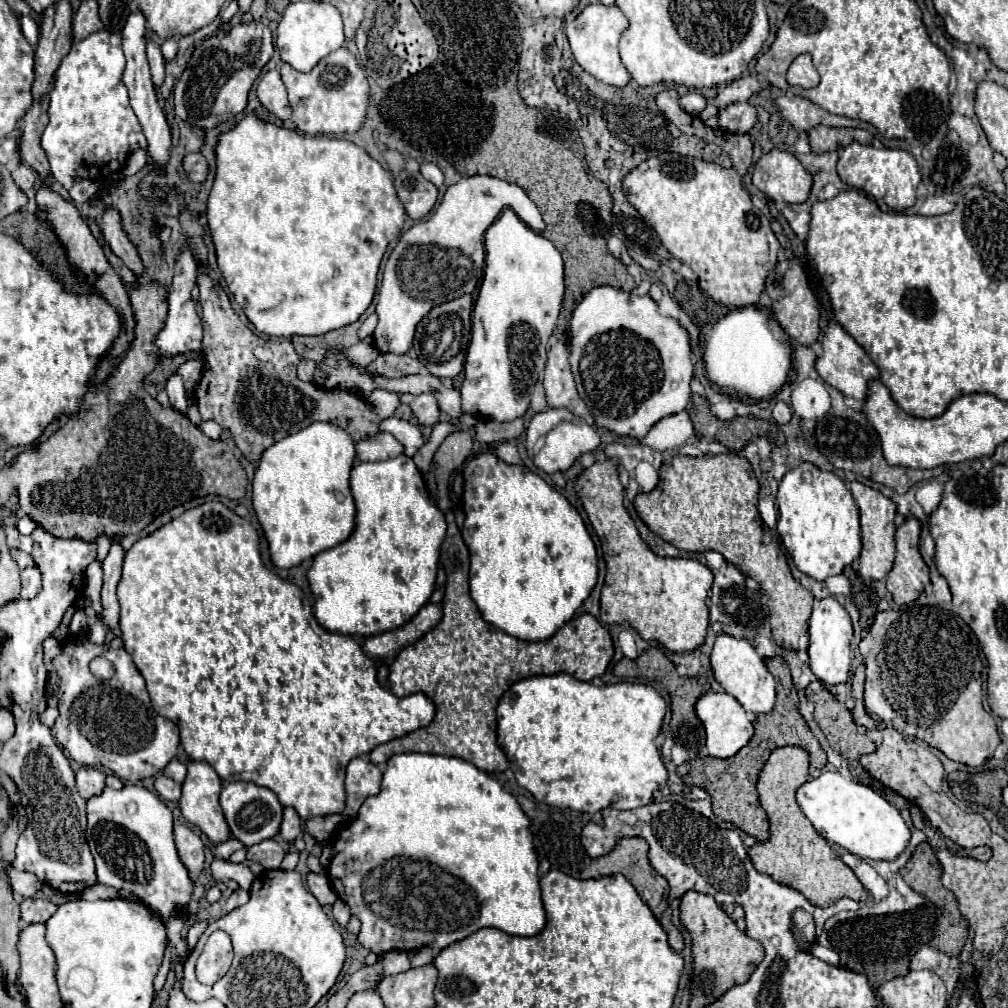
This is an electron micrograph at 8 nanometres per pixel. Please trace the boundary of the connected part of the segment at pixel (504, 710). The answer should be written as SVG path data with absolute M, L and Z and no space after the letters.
M570 674L532 676L514 682L496 706L498 744L508 760L516 764L516 782L540 802L580 812L598 812L608 806L630 810L652 802L652 792L666 784L668 772L662 764L654 738L666 714L664 698L646 684L616 682L594 686Z

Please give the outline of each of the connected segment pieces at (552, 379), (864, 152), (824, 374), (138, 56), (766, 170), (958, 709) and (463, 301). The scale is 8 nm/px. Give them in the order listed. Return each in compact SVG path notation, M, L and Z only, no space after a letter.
M560 340L548 352L548 362L544 370L544 390L550 408L566 408L578 418L584 418L590 426L594 426L594 418L590 410L584 406L584 402L576 392L574 378L570 372L570 362L568 362L568 348L564 340Z
M852 142L846 146L838 160L838 174L840 178L858 190L864 190L878 202L884 202L890 210L906 210L916 202L916 188L920 184L920 170L912 154L906 150L880 150L874 146L864 146L860 142Z
M830 320L824 328L824 338L822 338L822 348L824 354L816 358L816 372L820 378L840 390L846 396L854 396L856 400L864 400L868 394L868 382L878 378L878 368L874 362L868 358L864 348L834 320Z
M140 10L132 12L126 20L126 26L122 30L122 48L126 54L126 72L124 72L124 84L130 92L130 104L144 128L146 140L148 140L148 152L152 154L152 160L156 166L166 166L168 162L168 152L170 152L170 128L166 124L166 118L158 106L154 84L150 78L150 68L146 60L146 18Z
M772 148L762 154L752 172L754 186L776 204L800 204L808 198L812 176L790 152Z
M906 606L900 610L878 612L874 624L860 640L860 654L866 662L864 704L868 712L874 712L896 730L908 736L912 734L938 748L950 760L968 766L982 766L992 758L1000 744L1000 734L996 720L982 708L982 662L978 642L968 624L958 616L938 606Z
M464 294L464 298L456 298L452 302L434 306L420 320L420 326L416 328L414 352L430 374L438 378L454 378L462 370L466 348L470 342L470 314L472 314L472 296Z

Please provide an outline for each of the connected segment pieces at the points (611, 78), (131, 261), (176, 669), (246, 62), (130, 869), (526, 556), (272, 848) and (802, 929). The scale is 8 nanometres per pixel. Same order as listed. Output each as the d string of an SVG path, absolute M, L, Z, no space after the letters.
M588 4L572 22L568 22L566 26L566 36L570 40L570 48L572 54L576 58L576 62L590 72L594 78L598 78L604 84L612 84L612 86L626 86L630 80L630 74L626 70L626 66L620 60L618 54L618 40L624 32L624 28L628 28L628 20L624 18L624 14L620 12L618 6L604 6L604 4Z
M112 206L104 208L104 214L102 214L102 234L104 234L104 240L110 244L112 252L136 274L140 276L142 274L142 260L140 260L140 254L136 250L136 246L132 244L132 240L128 238L128 234L122 230L122 218L120 218L120 212Z
M206 500L204 504L186 510L180 518L172 518L172 522L162 524L158 530L134 542L134 546L126 552L122 564L122 578L118 582L118 602L120 602L120 630L124 648L132 656L136 668L146 680L152 708L156 714L170 718L180 728L180 744L192 760L208 762L222 780L236 782L246 780L258 786L266 786L276 792L282 806L294 806L296 812L306 820L308 816L320 814L340 814L344 810L346 792L344 792L344 774L346 766L352 758L368 754L378 744L388 740L406 736L422 726L428 726L434 718L434 704L424 694L410 694L404 698L394 696L386 688L382 688L376 680L376 666L364 654L362 646L346 634L324 630L314 618L310 602L304 598L302 590L296 584L282 580L278 574L268 570L260 556L260 540L256 528L250 520L240 518L234 510L226 508L220 500Z
M264 22L236 24L224 36L208 36L196 44L186 70L174 86L176 114L192 126L214 128L246 108L252 82L274 54L272 30Z
M126 784L122 790L106 786L96 798L86 802L86 808L86 840L96 860L98 882L140 896L146 902L144 906L158 912L162 920L168 920L180 904L186 904L190 918L194 918L198 912L198 902L190 900L194 882L190 880L174 846L174 818L170 808L156 794L136 784Z
M484 452L466 462L464 470L464 542L470 550L470 594L482 618L520 640L548 640L588 598L598 578L596 546L578 510L544 478Z
M264 840L260 844L254 844L250 850L248 850L248 860L250 862L258 862L262 868L266 870L276 870L280 868L280 862L284 858L284 846L276 840Z
M804 910L794 912L794 934L798 936L802 948L806 948L810 940L814 940L814 918L808 912Z

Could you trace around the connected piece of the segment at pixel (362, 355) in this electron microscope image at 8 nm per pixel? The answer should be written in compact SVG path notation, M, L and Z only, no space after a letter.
M372 336L360 340L358 344L354 344L352 348L346 350L346 356L348 356L354 364L358 364L358 366L362 366L362 368L364 368L364 366L370 366L370 364L376 360L378 354L380 354L380 352L376 350L376 346L372 346Z

